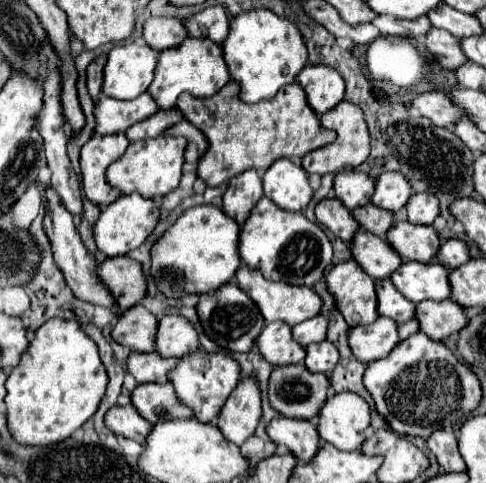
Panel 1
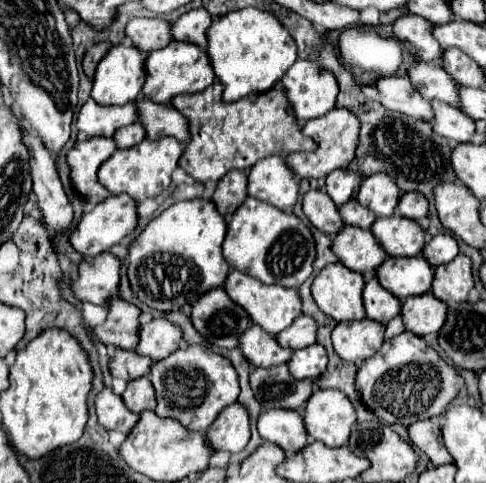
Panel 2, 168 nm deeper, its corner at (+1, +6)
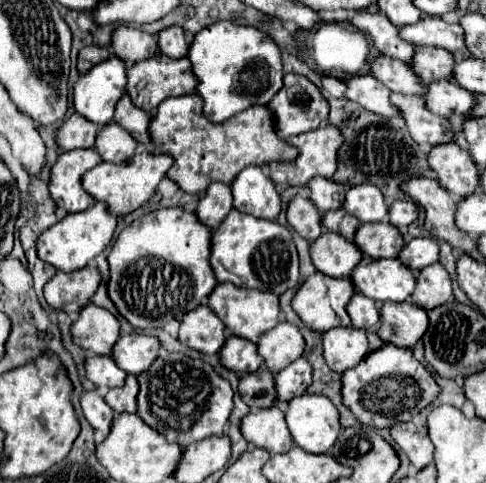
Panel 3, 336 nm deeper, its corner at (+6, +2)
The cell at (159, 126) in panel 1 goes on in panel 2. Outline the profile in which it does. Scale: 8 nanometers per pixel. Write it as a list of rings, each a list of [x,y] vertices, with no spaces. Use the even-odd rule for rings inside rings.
[[[134,122],[130,126],[118,128],[118,132],[114,132],[112,138],[114,138],[118,148],[132,148],[146,138],[146,132],[142,132],[142,126],[138,122]]]

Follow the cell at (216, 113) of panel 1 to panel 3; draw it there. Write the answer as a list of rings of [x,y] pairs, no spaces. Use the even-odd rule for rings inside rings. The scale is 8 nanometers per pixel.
[[[197,94],[165,100],[149,124],[149,134],[155,144],[153,154],[163,152],[173,156],[175,162],[167,178],[175,180],[187,194],[201,194],[213,182],[231,184],[235,176],[251,164],[263,166],[273,160],[295,160],[299,156],[297,148],[277,136],[273,114],[267,106],[253,106],[221,124],[213,124],[205,118],[203,100]]]

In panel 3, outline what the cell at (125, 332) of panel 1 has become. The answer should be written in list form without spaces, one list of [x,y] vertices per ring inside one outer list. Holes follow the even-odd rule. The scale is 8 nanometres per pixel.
[[[87,304],[71,328],[73,340],[83,350],[111,356],[113,344],[121,336],[119,320],[105,308]]]

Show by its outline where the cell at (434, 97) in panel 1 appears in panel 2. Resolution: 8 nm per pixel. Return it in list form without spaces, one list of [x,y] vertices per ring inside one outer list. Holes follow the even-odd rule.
[[[380,76],[376,80],[376,90],[380,92],[380,102],[384,108],[426,122],[432,120],[430,102],[420,96],[406,76]]]

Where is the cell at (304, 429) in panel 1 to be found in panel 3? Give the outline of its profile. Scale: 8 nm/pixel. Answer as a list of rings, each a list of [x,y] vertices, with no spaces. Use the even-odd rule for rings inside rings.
[[[279,406],[249,412],[241,420],[241,432],[247,442],[265,448],[269,454],[281,454],[295,446],[285,424],[285,414]]]

